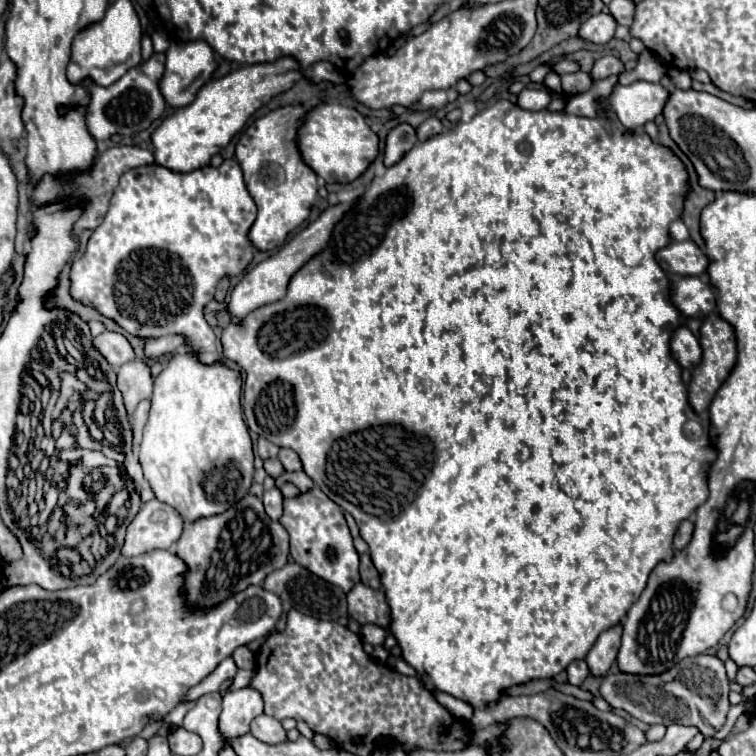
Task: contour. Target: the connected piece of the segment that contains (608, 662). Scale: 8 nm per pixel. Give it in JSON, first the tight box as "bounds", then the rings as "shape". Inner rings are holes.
{"bounds":[587,625,623,675],"shape":[[[615,625],[607,631],[603,631],[595,645],[591,647],[591,651],[587,653],[587,663],[589,663],[589,669],[593,675],[605,675],[609,671],[609,667],[613,665],[613,661],[617,659],[617,653],[619,653],[619,643],[621,643],[621,633],[623,633],[623,627],[621,625]]]}

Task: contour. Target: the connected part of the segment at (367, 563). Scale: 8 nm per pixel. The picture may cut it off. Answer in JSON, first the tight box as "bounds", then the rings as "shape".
{"bounds":[361,553,381,589],"shape":[[[369,553],[361,555],[361,583],[371,587],[371,589],[381,589],[381,579],[379,579],[379,571],[375,569]]]}

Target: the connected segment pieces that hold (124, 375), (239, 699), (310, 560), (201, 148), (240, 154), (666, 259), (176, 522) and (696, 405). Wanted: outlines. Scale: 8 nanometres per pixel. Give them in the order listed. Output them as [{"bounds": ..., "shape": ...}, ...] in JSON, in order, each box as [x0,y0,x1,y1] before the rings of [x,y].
[{"bounds":[117,361,153,415],"shape":[[[129,361],[117,369],[117,389],[123,395],[127,415],[133,415],[139,401],[149,399],[153,391],[153,379],[149,367],[143,361]]]},{"bounds":[219,687,263,739],"shape":[[[243,687],[229,691],[223,697],[223,713],[219,719],[219,729],[227,739],[249,733],[249,723],[259,713],[263,713],[263,697],[253,687]]]},{"bounds":[279,487,359,593],"shape":[[[319,487],[283,501],[283,515],[279,523],[291,537],[291,557],[307,571],[327,579],[327,583],[341,587],[345,593],[359,583],[359,553],[353,547],[345,515]]]},{"bounds":[151,57,299,173],"shape":[[[281,57],[273,63],[241,67],[221,79],[205,83],[189,105],[177,109],[173,115],[163,119],[163,123],[151,133],[155,163],[179,173],[195,171],[209,165],[211,157],[229,145],[231,137],[243,129],[245,121],[259,107],[263,107],[271,97],[287,91],[299,79],[299,63],[291,57]]]},{"bounds":[235,105,317,251],"shape":[[[291,105],[267,113],[245,129],[235,147],[235,159],[243,169],[247,189],[257,205],[257,219],[247,237],[259,251],[281,247],[287,235],[309,217],[311,205],[317,197],[317,175],[303,163],[295,143],[305,111],[303,105]]]},{"bounds":[657,241,709,275],"shape":[[[671,241],[657,253],[657,261],[669,275],[701,275],[707,271],[709,257],[693,241]]]},{"bounds":[121,499,181,557],"shape":[[[151,499],[139,509],[139,513],[127,525],[121,555],[133,557],[149,553],[153,549],[169,549],[179,539],[181,531],[181,515],[171,505]]]},{"bounds":[689,311,737,415],"shape":[[[715,311],[711,313],[703,325],[701,325],[701,337],[699,343],[703,347],[703,361],[695,367],[693,371],[693,381],[689,385],[689,403],[691,407],[699,413],[705,415],[709,411],[711,399],[717,393],[717,389],[721,387],[721,383],[729,377],[731,369],[735,367],[737,361],[737,343],[735,343],[735,331],[731,327],[731,323],[727,323],[725,319],[721,319],[721,315]]]}]

